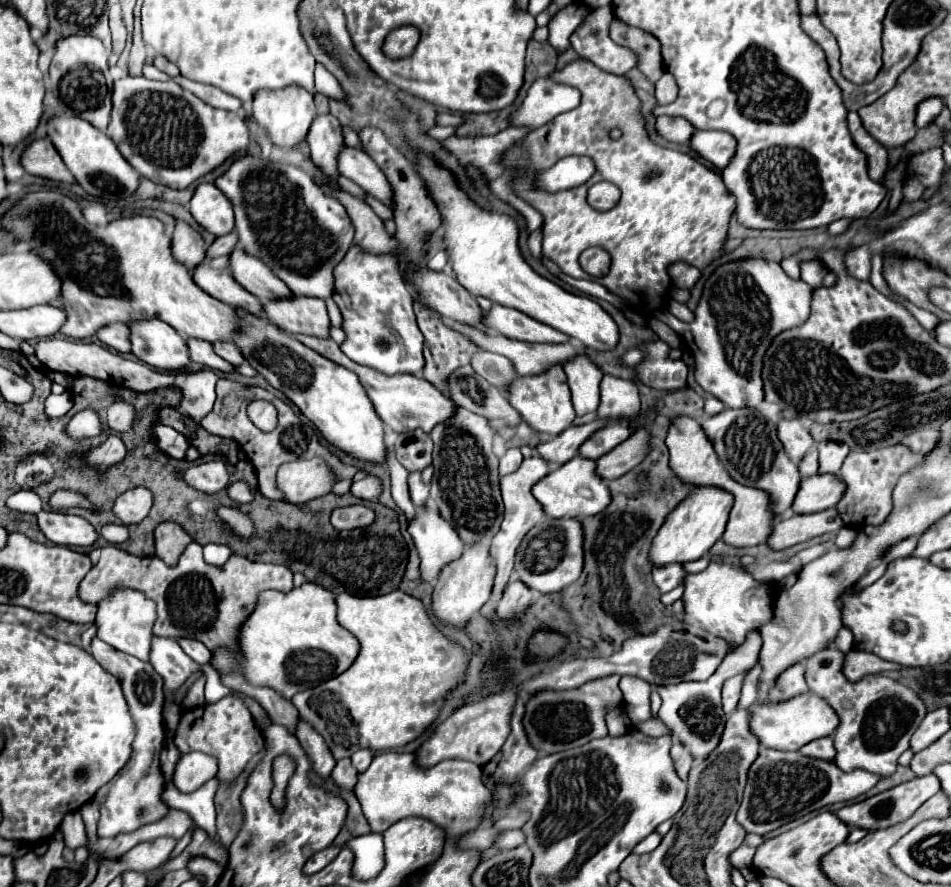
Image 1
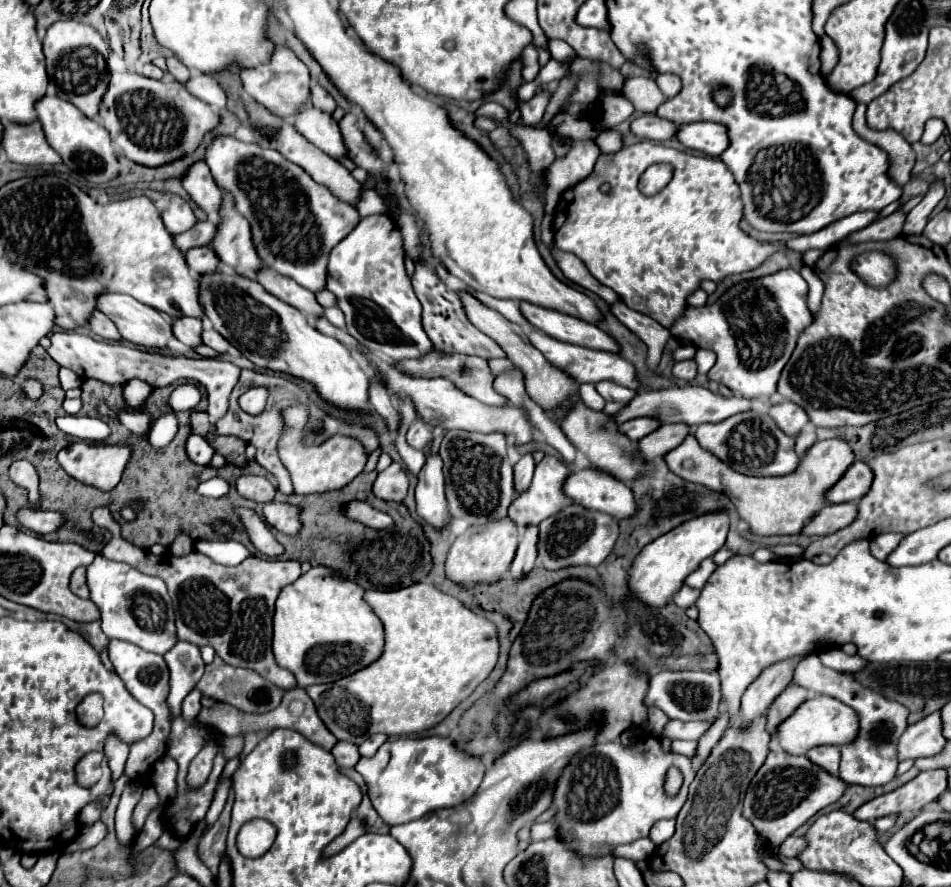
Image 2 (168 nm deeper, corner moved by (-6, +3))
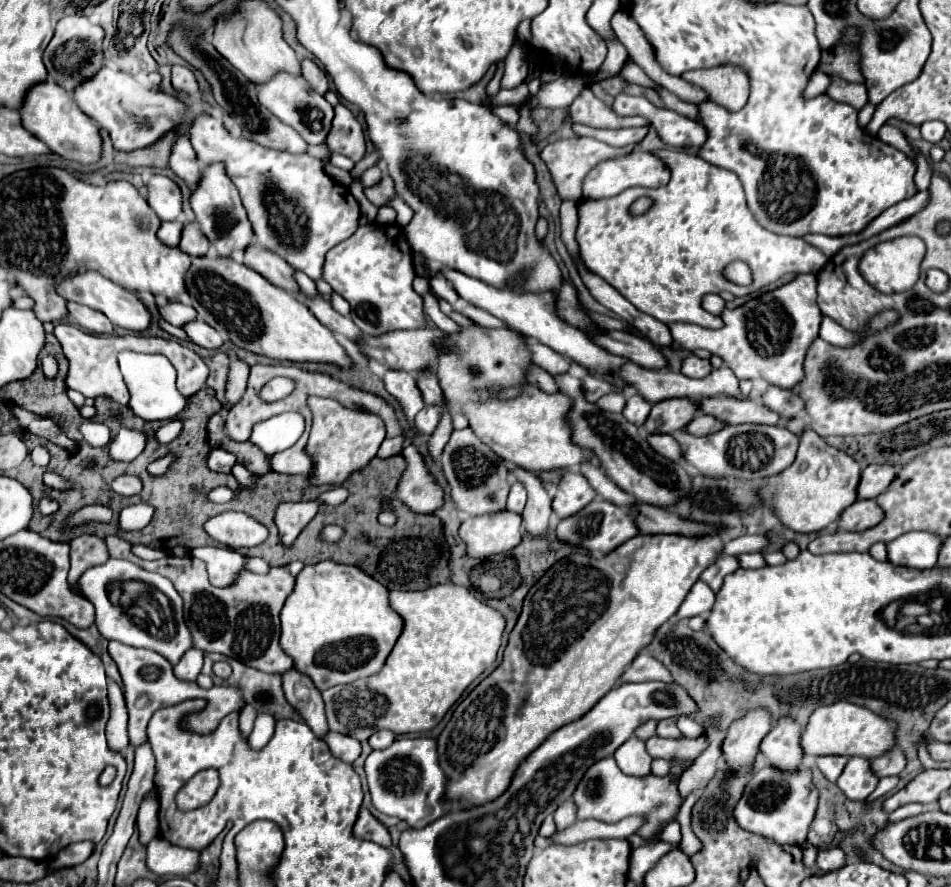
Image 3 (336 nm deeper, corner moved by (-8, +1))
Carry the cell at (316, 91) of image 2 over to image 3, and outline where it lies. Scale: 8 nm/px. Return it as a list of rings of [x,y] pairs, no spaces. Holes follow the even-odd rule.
[[[304,58],[300,62],[300,68],[302,68],[302,76],[306,76],[306,80],[310,80],[310,84],[314,84],[314,88],[318,88],[318,92],[322,92],[322,94],[328,92],[330,78],[322,66],[318,66],[314,60]]]

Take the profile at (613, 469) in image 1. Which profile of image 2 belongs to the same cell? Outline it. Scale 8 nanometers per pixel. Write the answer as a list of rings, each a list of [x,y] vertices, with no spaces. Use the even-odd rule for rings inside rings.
[[[662,424],[658,430],[650,432],[648,436],[644,436],[638,442],[638,446],[640,446],[638,454],[640,454],[640,458],[644,458],[646,464],[650,464],[650,462],[654,462],[654,458],[668,454],[690,432],[692,432],[692,428],[684,426],[684,424]]]

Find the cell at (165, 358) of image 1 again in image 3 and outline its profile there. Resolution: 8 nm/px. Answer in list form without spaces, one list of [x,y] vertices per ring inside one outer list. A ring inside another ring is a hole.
[[[82,272],[82,274],[74,274],[74,276],[68,276],[64,282],[60,282],[56,286],[56,292],[66,298],[68,302],[76,302],[76,304],[84,304],[84,306],[90,306],[94,310],[100,310],[104,312],[110,322],[114,326],[122,326],[126,330],[132,330],[132,332],[142,332],[148,328],[150,324],[150,314],[146,310],[146,306],[138,300],[138,296],[134,292],[128,292],[124,290],[122,286],[114,284],[112,280],[104,278],[100,272]]]

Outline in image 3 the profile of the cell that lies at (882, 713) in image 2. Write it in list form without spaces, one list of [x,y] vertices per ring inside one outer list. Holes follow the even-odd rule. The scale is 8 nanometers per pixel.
[[[850,758],[836,784],[848,800],[866,800],[866,796],[874,792],[878,778],[870,772],[866,758]]]

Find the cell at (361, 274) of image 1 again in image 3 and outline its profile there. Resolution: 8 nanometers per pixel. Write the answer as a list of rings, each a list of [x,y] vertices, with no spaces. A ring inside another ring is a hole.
[[[396,224],[360,226],[348,240],[326,254],[322,278],[350,302],[350,318],[366,336],[426,326],[422,296],[412,288],[412,280],[416,278],[412,248]]]

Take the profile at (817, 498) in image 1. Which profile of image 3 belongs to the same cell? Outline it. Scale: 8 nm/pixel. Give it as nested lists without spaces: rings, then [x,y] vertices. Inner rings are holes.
[[[872,464],[862,470],[858,498],[876,498],[896,480],[896,468],[890,464]]]

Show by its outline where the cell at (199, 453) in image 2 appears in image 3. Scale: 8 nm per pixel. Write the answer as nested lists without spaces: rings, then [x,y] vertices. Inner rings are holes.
[[[222,448],[212,450],[208,456],[208,468],[214,472],[230,472],[234,464],[236,464],[236,456]]]

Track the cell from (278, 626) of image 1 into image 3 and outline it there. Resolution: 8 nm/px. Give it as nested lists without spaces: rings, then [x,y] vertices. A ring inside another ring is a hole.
[[[318,562],[314,566],[304,566],[296,576],[296,588],[292,590],[292,594],[288,596],[280,612],[282,650],[288,656],[292,656],[294,666],[300,672],[306,672],[312,678],[314,686],[320,692],[332,686],[350,684],[358,678],[366,678],[380,672],[404,628],[404,620],[390,606],[388,594],[390,590],[384,584],[368,576],[358,566],[346,566],[346,564],[334,564],[334,562]]]

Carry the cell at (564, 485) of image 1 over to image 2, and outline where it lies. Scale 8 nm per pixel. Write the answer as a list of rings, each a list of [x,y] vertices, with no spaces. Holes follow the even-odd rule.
[[[596,468],[570,472],[564,480],[562,492],[582,508],[598,510],[618,520],[628,518],[628,514],[636,510],[630,486],[620,482],[612,474]]]

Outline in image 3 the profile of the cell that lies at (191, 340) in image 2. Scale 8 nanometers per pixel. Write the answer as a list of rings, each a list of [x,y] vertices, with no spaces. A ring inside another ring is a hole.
[[[176,300],[166,302],[164,306],[160,306],[158,312],[160,312],[160,316],[164,320],[168,320],[174,326],[182,326],[182,324],[186,324],[186,320],[194,320],[196,318],[196,310],[192,306],[186,306],[186,304],[176,302]]]

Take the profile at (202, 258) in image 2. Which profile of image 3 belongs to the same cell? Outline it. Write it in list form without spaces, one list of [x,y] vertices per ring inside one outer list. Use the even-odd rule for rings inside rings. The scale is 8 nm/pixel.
[[[186,224],[182,228],[182,236],[180,236],[180,248],[186,250],[192,258],[194,256],[204,256],[208,254],[208,246],[210,242],[206,240],[206,236],[202,234],[202,230],[196,224]]]

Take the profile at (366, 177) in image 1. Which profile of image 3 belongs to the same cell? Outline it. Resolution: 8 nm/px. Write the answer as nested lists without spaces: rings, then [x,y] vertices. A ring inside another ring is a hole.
[[[276,72],[268,82],[258,84],[258,100],[282,122],[290,124],[308,144],[322,144],[326,132],[330,130],[330,120],[334,116],[332,106],[320,96],[302,76],[290,72]]]

